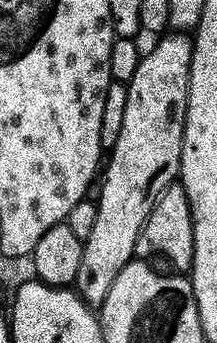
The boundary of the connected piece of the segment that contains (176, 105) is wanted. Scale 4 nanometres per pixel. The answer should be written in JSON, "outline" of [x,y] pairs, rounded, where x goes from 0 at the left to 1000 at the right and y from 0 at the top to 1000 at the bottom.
{"outline":[[[770,96],[737,114],[751,117],[682,160],[673,152],[645,169],[631,213],[581,242],[558,388],[465,510],[475,548],[447,577],[429,679],[410,679],[382,711],[373,784],[355,784],[336,837],[424,901],[475,892],[521,819],[539,819],[539,796],[627,752],[631,691],[705,609],[714,577],[825,522],[889,114],[862,96]]]}

